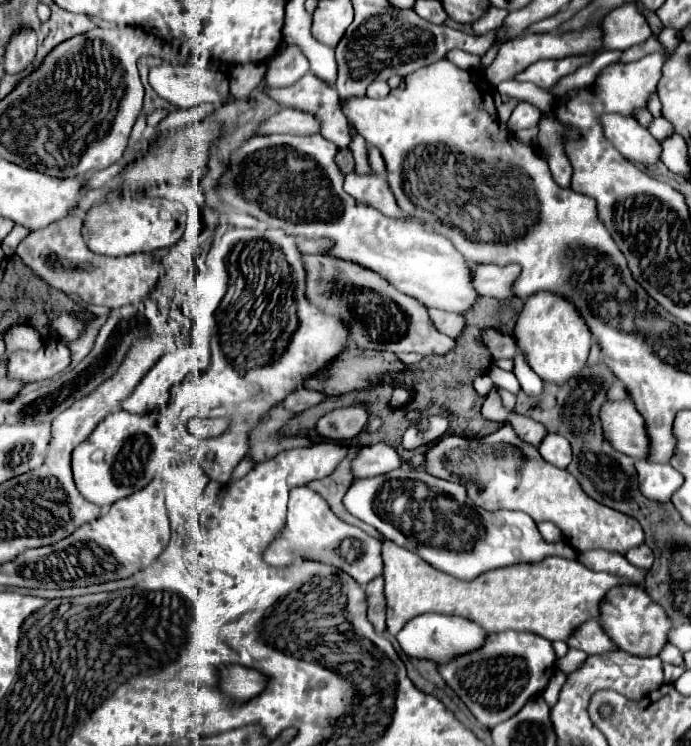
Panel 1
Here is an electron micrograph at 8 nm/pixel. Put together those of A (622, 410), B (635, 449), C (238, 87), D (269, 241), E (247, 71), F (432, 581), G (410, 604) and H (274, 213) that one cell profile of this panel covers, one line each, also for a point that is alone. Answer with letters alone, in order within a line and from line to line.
A B
C E
D
F G
H

